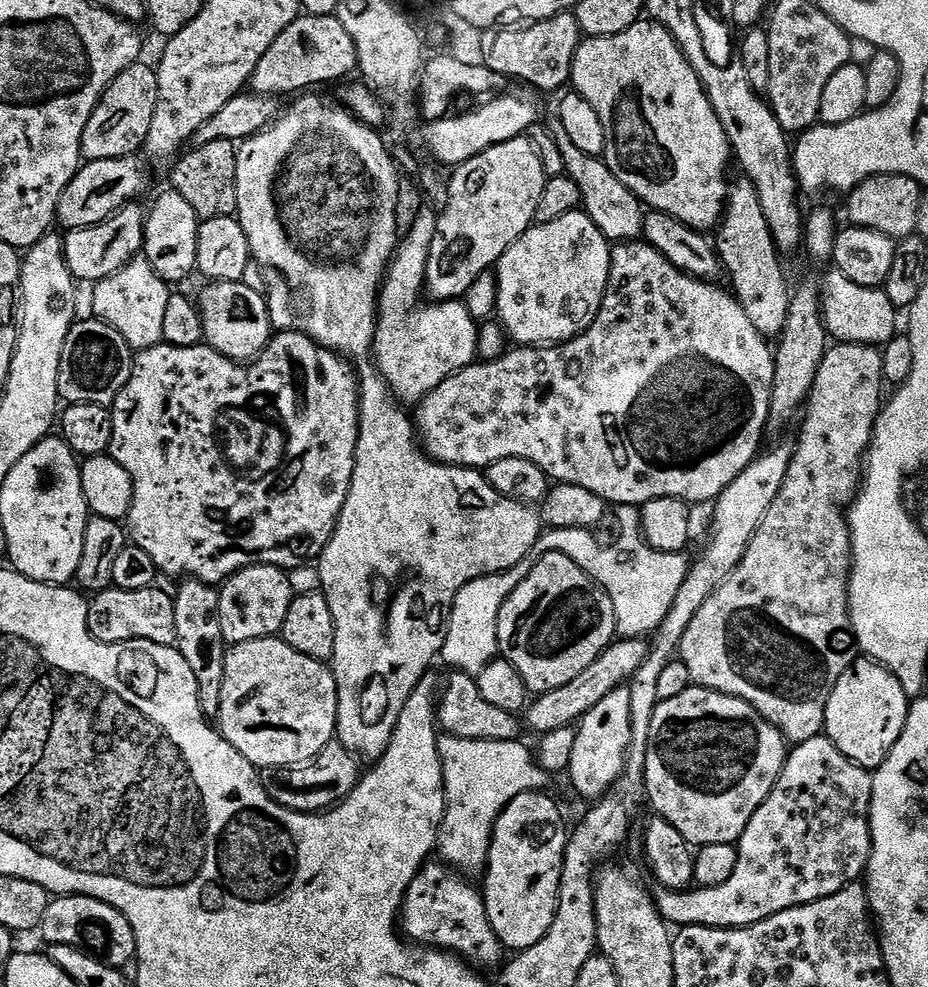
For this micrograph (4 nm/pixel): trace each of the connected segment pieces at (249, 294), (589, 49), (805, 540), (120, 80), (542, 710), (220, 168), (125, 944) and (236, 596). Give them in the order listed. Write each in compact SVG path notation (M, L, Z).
M241 281L209 283L209 288L198 296L198 307L202 314L204 339L207 347L221 352L226 358L237 362L251 362L264 351L274 335L272 316L264 292L250 290Z
M641 18L637 20L634 26L622 30L622 34L594 36L585 39L574 54L570 84L579 96L586 98L586 102L590 102L590 106L594 106L594 110L598 110L598 118L602 118L602 126L604 127L604 154L602 159L604 163L610 166L614 178L618 178L618 182L622 182L622 186L626 186L635 194L641 204L657 212L670 214L681 220L686 226L697 230L715 229L719 225L728 199L728 189L730 187L728 163L731 165L734 160L732 147L728 141L726 130L722 130L722 122L718 122L718 114L714 114L714 106L710 102L698 74L690 66L690 62L684 57L680 47L674 42L672 35L657 20Z
M833 343L822 358L822 366L818 366L818 374L814 378L812 392L808 395L808 403L802 412L804 425L800 428L800 437L794 440L790 470L786 470L786 482L782 482L782 490L778 490L778 498L770 502L770 510L766 510L766 518L758 526L746 554L738 562L738 566L718 586L718 590L698 614L694 614L694 622L686 630L680 643L678 658L690 670L693 685L709 688L722 694L730 694L734 698L742 698L762 714L778 731L789 745L795 746L824 732L826 718L826 702L844 671L858 659L856 635L852 632L852 615L848 613L848 582L852 570L852 530L848 526L846 509L860 494L862 477L866 471L866 453L872 447L872 435L876 429L876 419L880 417L882 399L880 387L885 387L884 371L882 370L882 351L870 344Z
M144 62L130 65L102 94L86 130L82 134L81 157L89 160L113 160L123 156L136 156L144 148L144 140L150 134L150 122L158 102L158 78L156 68L147 68Z
M620 638L609 644L603 654L594 658L594 662L590 662L590 666L586 666L586 670L582 670L582 674L574 678L574 682L566 682L566 686L558 686L558 690L539 693L531 701L526 712L529 726L536 734L543 734L579 725L580 719L590 714L590 710L594 710L594 706L598 706L598 702L602 702L602 698L610 694L610 690L623 688L631 681L638 666L646 662L649 647L649 641L644 638L634 640Z
M219 140L193 147L193 149L193 152L185 151L171 165L173 166L171 187L178 194L182 194L182 198L186 198L190 206L194 206L196 215L201 220L236 216L238 210L237 145L231 140Z
M56 896L44 915L43 932L49 945L81 944L111 968L124 970L128 963L131 965L136 960L136 932L130 922L114 905L95 900L92 896Z
M269 564L241 568L224 581L219 594L222 634L228 646L251 640L267 640L279 634L294 595L288 581L288 572Z

